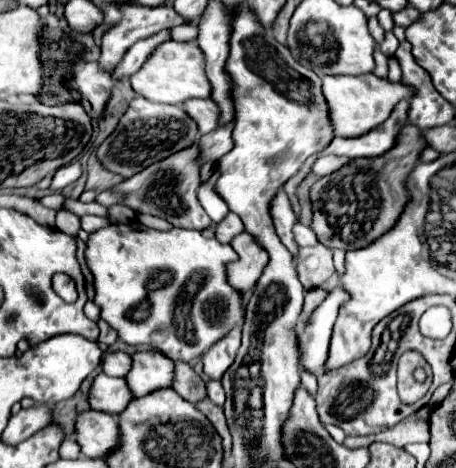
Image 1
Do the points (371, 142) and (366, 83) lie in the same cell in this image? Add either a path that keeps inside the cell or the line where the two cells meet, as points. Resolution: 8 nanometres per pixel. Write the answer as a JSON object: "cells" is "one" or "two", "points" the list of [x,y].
{"cells":"two","points":[[340,135],[347,138],[364,136],[367,132],[373,131],[377,126],[384,124],[399,102],[403,100],[409,102]]}

